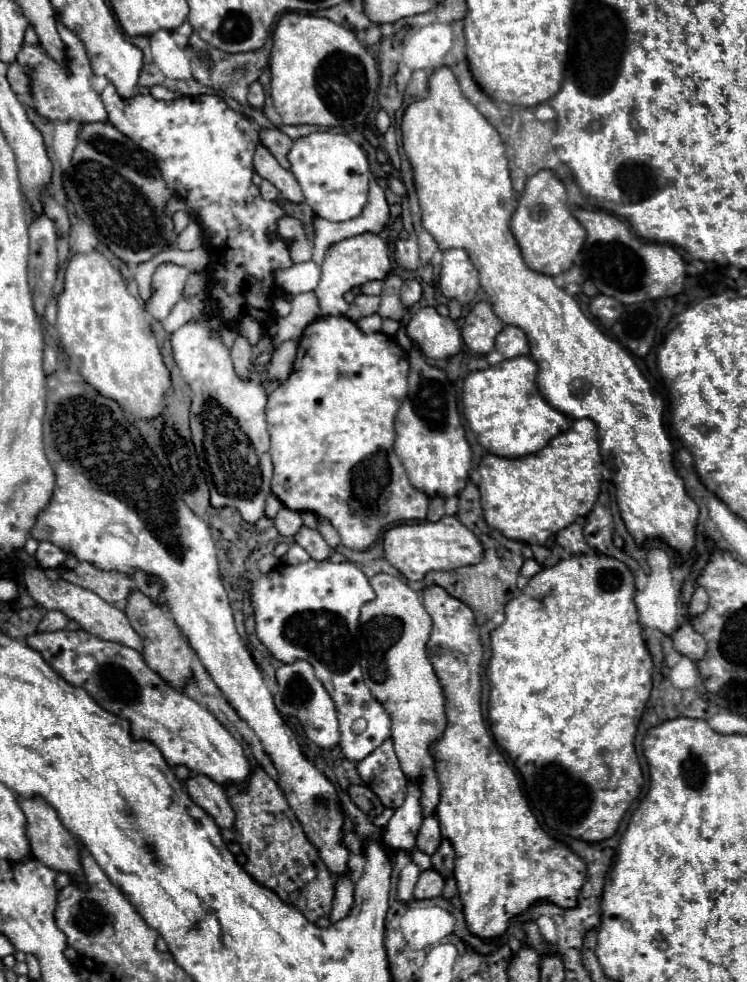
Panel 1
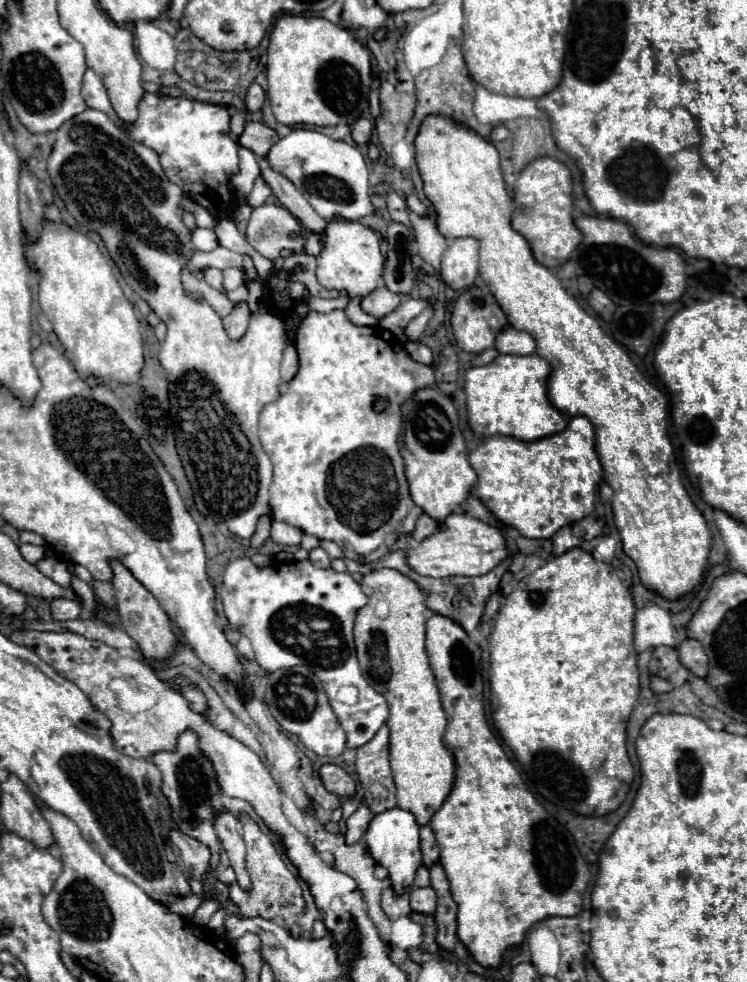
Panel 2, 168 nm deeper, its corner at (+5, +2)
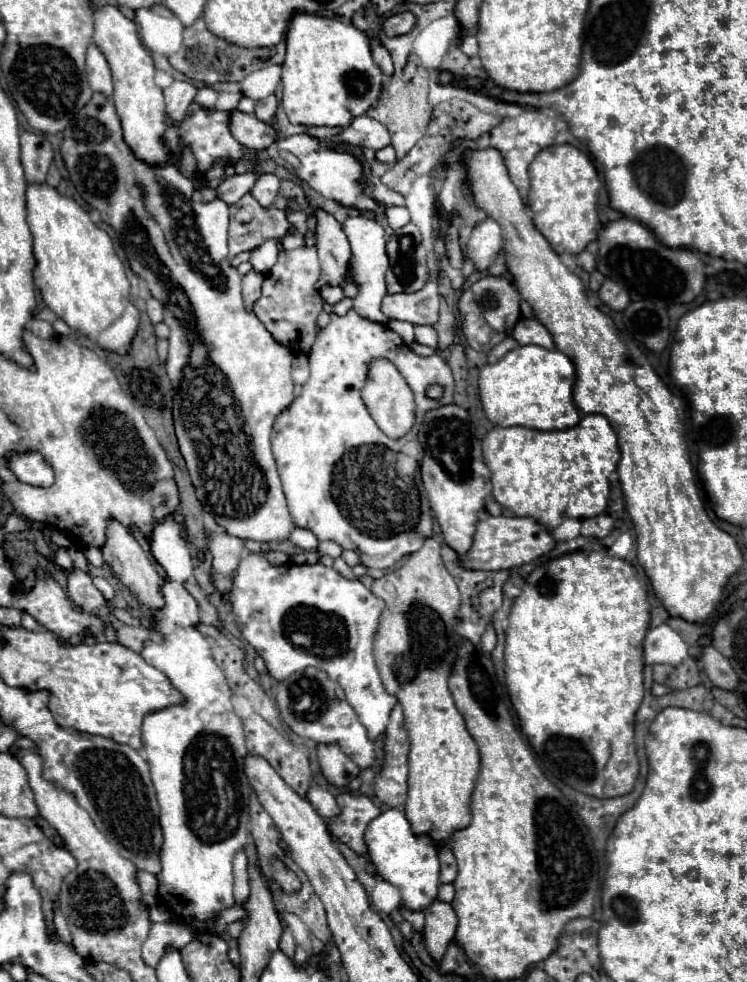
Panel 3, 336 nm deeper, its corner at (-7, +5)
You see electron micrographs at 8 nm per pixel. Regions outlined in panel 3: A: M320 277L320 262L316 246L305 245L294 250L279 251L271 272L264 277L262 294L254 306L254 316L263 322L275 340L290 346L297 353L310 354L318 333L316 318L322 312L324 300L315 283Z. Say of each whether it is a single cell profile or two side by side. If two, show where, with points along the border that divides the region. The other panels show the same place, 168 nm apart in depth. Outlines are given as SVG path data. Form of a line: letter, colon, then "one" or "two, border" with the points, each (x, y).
A: one

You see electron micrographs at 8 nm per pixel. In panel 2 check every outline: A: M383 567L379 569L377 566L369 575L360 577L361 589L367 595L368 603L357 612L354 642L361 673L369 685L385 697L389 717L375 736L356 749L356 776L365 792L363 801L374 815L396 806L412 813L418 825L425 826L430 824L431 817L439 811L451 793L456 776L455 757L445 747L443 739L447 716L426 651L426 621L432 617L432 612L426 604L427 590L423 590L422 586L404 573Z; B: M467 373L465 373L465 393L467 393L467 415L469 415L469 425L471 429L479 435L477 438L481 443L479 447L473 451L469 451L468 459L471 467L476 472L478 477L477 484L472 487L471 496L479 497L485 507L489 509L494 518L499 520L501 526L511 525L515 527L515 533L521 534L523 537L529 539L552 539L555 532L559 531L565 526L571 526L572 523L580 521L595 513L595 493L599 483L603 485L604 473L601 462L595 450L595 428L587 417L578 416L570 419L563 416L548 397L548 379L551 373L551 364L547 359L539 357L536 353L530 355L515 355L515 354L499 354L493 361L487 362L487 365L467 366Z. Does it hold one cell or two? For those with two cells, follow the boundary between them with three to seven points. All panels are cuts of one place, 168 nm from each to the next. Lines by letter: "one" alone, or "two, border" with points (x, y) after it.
A: two, border (386, 724), (389, 732), (389, 768), (395, 787), (396, 805)
B: two, border (569, 419), (563, 430), (535, 440), (525, 441), (507, 434), (492, 434), (481, 438)

